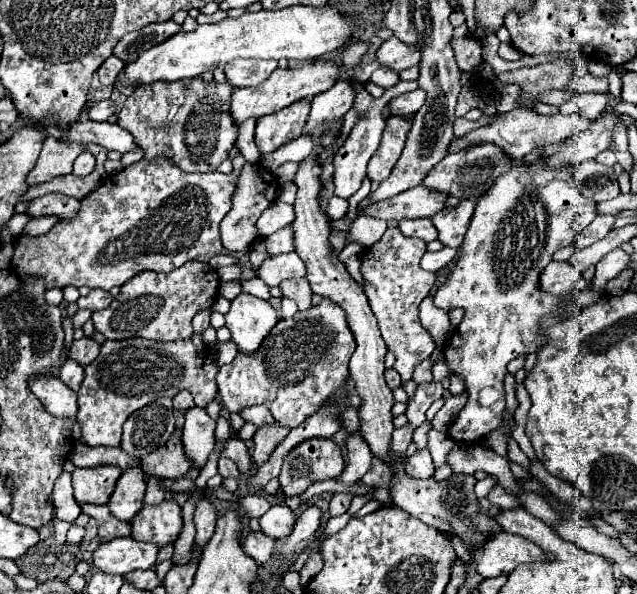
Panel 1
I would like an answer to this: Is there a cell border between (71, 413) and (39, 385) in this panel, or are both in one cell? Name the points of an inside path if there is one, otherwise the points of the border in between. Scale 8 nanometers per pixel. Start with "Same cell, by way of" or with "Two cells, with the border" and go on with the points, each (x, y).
Same cell, by way of (53, 397)

